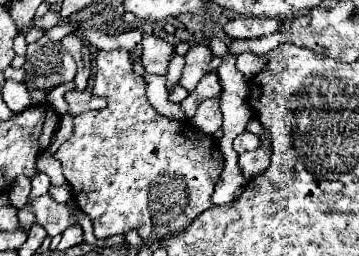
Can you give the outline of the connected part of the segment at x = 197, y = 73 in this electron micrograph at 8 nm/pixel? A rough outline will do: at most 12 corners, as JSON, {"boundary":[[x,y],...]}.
{"boundary":[[190,47],[180,85],[194,91],[222,59],[208,47]]}

